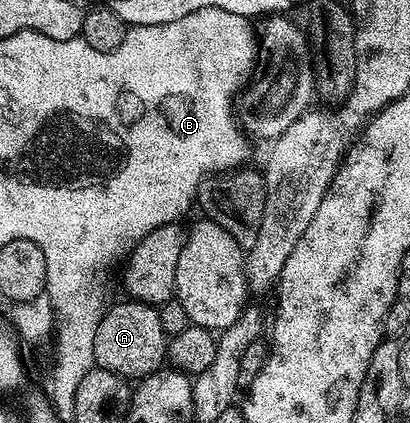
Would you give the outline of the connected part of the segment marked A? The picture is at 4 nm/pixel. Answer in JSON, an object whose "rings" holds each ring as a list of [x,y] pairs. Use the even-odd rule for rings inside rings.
{"rings":[[[135,301],[125,302],[114,307],[109,306],[100,318],[98,330],[92,335],[92,360],[95,366],[106,369],[120,378],[138,381],[161,368],[166,357],[167,338],[162,329],[159,310],[155,306]]]}

